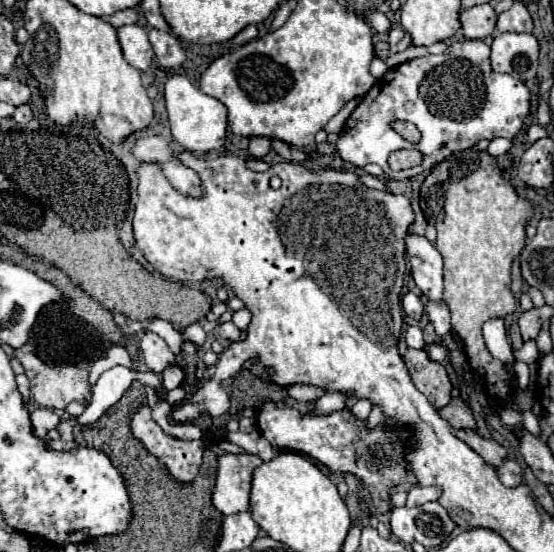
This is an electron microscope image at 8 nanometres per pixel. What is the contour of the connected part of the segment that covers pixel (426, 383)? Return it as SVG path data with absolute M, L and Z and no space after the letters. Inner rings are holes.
M407 349L407 353L403 355L403 361L409 369L409 375L411 375L415 387L429 399L436 409L440 409L450 402L452 384L441 363L431 361L423 349L421 351Z

